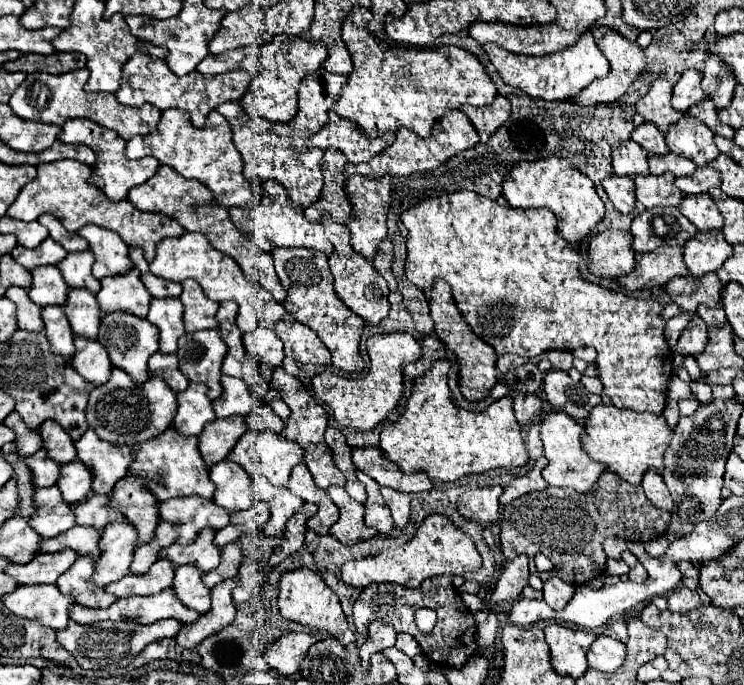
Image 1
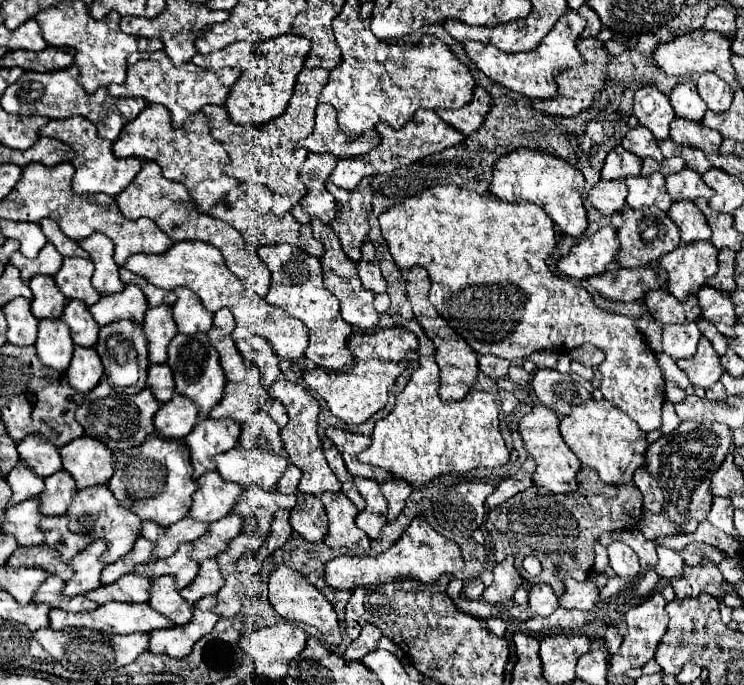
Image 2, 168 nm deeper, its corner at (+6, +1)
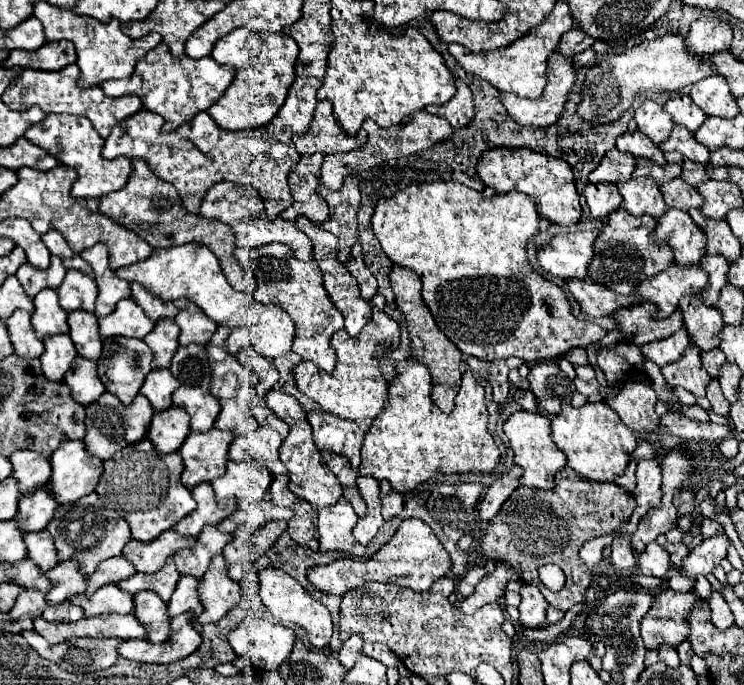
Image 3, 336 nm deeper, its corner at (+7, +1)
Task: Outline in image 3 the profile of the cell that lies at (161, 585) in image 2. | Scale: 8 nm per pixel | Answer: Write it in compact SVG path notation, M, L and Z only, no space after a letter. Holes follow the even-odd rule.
M156 592L134 594L134 614L146 626L148 640L162 644L170 636L170 616L166 612L166 602Z

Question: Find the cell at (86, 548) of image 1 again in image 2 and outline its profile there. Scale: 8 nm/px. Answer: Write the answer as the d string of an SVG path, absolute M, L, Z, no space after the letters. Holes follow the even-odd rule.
M45 544L43 546L35 546L35 548L17 548L9 556L7 566L11 566L11 568L21 568L21 566L41 568L41 570L45 570L49 574L59 576L65 582L71 580L71 568L67 568L65 562L57 560L55 552L51 552Z

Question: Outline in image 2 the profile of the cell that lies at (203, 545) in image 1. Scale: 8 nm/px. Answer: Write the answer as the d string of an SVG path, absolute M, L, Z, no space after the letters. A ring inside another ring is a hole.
M181 544L179 550L167 558L167 560L155 560L155 562L147 562L147 564L141 564L141 566L135 566L133 572L139 574L139 576L147 576L147 578L157 578L157 576L163 576L163 574L169 574L175 578L175 584L177 588L185 588L189 586L197 572L199 572L199 564L195 564L187 552L191 550L191 544Z

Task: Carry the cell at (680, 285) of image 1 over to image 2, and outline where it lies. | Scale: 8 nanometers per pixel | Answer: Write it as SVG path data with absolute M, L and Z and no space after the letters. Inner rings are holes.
M659 288L655 292L647 292L645 304L649 314L661 324L687 324L695 322L699 318L699 306L695 296L689 296L685 302L675 300L673 296L667 296L665 288Z

